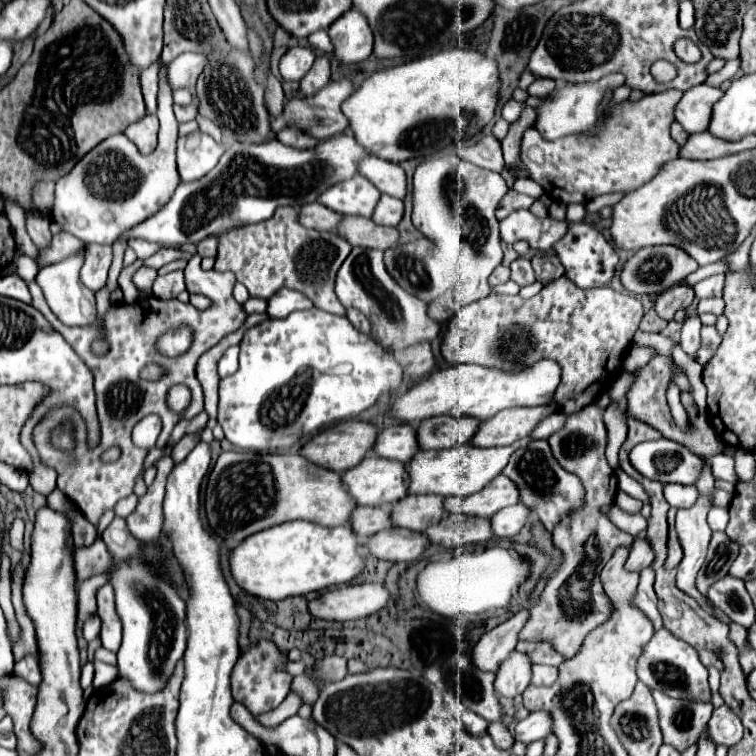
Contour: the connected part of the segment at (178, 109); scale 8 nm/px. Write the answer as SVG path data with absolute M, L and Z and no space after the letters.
M191 103L191 105L173 105L173 111L175 111L175 117L177 117L177 121L179 123L185 123L185 121L191 121L191 119L195 119L197 117L197 107L195 107L195 103Z

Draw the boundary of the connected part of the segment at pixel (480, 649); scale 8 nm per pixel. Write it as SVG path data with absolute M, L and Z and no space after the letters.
M521 609L505 623L487 631L479 639L479 643L473 647L473 665L481 671L495 673L499 669L499 665L515 649L515 645L519 641L519 629L523 629L523 625L527 623L527 617L529 617L529 611Z

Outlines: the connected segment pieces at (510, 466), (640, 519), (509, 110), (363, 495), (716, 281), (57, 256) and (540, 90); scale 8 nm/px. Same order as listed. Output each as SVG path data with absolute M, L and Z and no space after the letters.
M539 439L529 443L527 447L517 449L501 473L511 481L515 481L521 503L527 505L539 517L539 521L545 525L549 533L553 533L555 525L559 525L559 519L583 509L583 491L577 491L577 489L583 489L583 485L579 483L579 477L567 473L557 463L547 439Z
M607 505L607 517L611 517L611 523L615 523L621 531L631 533L633 537L637 537L639 531L647 529L647 521L641 513L625 513L617 505Z
M509 99L509 101L501 107L501 117L503 117L507 123L513 123L513 121L519 119L521 111L523 111L523 103L519 103L519 101L515 101L515 99Z
M367 455L355 469L343 473L343 485L347 485L355 505L389 507L407 495L405 463Z
M711 275L703 281L699 281L693 289L695 289L695 295L699 299L705 299L705 297L721 297L723 293L723 281L725 281L725 275Z
M67 231L57 233L57 235L53 235L51 247L41 251L39 265L45 267L45 265L51 265L55 261L63 261L63 259L67 259L67 257L71 257L71 255L83 251L83 249L85 249L85 243L79 241L75 235L71 235Z
M535 79L529 87L527 93L533 97L545 97L555 89L555 81L553 79Z

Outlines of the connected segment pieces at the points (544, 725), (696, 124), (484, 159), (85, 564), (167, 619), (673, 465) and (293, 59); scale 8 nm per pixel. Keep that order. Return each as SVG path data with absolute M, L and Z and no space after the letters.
M535 711L535 713L529 713L527 719L519 721L517 727L515 727L515 733L517 733L517 741L521 743L531 743L531 741L537 741L537 739L543 739L551 733L551 717L543 711Z
M695 85L695 89L687 89L681 101L675 105L675 121L687 133L701 133L707 131L711 109L715 101L723 97L723 91L709 85Z
M485 135L481 137L475 145L471 147L457 147L455 153L459 157L463 157L467 163L475 163L477 167L489 169L489 171L503 171L505 169L505 161L503 161L503 153L501 153L501 143L493 137L493 135Z
M95 541L91 547L81 547L75 549L75 571L77 571L77 581L83 581L91 575L97 575L105 571L107 567L113 565L113 559L105 547L103 541Z
M137 559L119 563L109 583L115 589L117 613L123 621L123 643L117 651L119 677L127 677L141 691L159 691L185 653L185 601L167 579L155 575L151 567Z
M665 437L635 445L629 453L629 461L647 479L681 485L693 485L703 467L703 461L685 445Z
M291 47L279 61L279 71L285 81L301 81L315 61L315 53L309 47Z

